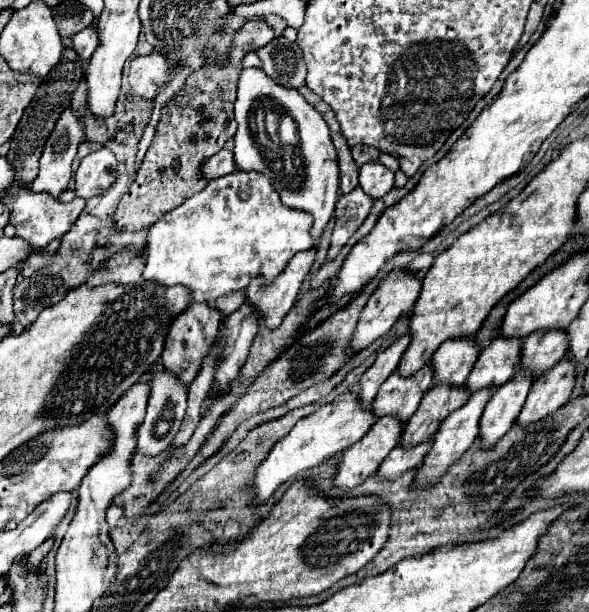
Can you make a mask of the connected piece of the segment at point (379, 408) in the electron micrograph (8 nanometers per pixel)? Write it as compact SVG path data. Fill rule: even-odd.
M425 365L417 373L409 377L401 377L399 373L391 373L389 379L381 385L375 401L373 411L381 415L395 415L407 421L419 407L423 395L433 385L433 369Z

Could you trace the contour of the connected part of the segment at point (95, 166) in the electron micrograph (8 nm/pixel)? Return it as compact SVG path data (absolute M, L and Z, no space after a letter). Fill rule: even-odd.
M103 147L91 155L87 155L79 169L75 171L75 195L89 199L105 193L117 177L117 159L115 155Z

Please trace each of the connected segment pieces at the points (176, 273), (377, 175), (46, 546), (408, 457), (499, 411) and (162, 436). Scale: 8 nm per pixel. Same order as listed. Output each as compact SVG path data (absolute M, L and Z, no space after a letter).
M237 169L225 177L209 181L209 185L189 197L185 205L169 211L161 221L149 227L143 251L147 259L143 277L149 281L159 281L165 287L185 285L193 291L195 301L211 305L217 297L245 289L253 277L263 277L265 287L271 285L273 279L283 273L295 253L315 247L311 237L311 225L313 217L309 213L285 207L279 201L279 193L275 191L269 177Z
M377 163L363 165L359 171L359 185L369 197L381 199L393 189L393 171Z
M51 533L51 535L49 535L49 539L45 539L45 541L43 541L43 545L41 545L37 551L33 551L33 553L27 557L27 565L29 565L31 569L37 569L37 565L41 565L43 557L45 557L45 555L51 551L53 541L55 541L55 533Z
M429 437L427 441L415 445L415 447L409 447L405 449L401 443L385 457L385 461L381 463L377 475L379 477L385 477L385 479L393 479L393 477L399 477L401 473L413 469L417 463L423 461L423 457L429 453L431 449L431 443L433 443L433 437Z
M515 371L515 375L509 379L509 383L501 385L491 397L491 401L485 407L485 413L481 417L481 443L483 447L491 447L499 437L503 437L515 419L521 413L521 407L527 399L527 393L531 389L535 375L529 371Z
M151 371L151 395L149 395L149 405L147 405L147 415L145 421L139 425L137 429L137 453L141 455L159 455L163 453L175 433L179 431L179 425L185 417L185 409L187 409L187 387L181 385L181 381L177 381L173 375L165 373L165 371Z

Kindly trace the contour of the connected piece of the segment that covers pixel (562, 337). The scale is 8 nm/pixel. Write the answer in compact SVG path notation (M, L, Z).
M539 329L523 341L521 369L543 373L567 355L569 337L565 329Z

